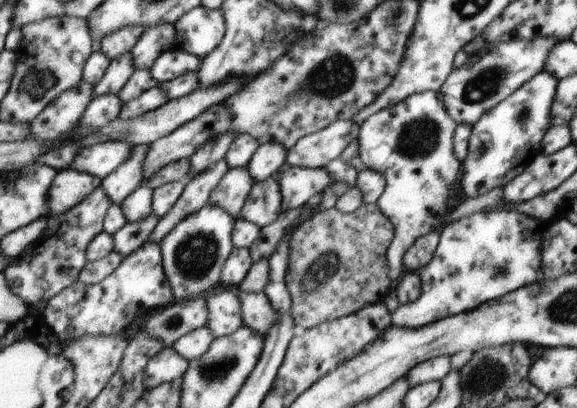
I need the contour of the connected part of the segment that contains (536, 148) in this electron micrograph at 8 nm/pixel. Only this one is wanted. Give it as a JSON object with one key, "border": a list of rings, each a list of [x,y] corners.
{"border":[[[543,70],[497,103],[472,126],[468,155],[462,162],[459,178],[463,198],[487,194],[491,188],[513,180],[543,152],[541,141],[550,127],[550,112],[558,83],[558,78]]]}

